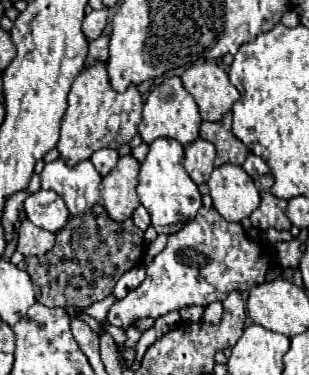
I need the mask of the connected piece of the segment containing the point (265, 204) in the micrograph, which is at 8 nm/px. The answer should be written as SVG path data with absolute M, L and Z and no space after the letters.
M267 174L267 176L259 176L255 180L255 186L261 194L261 204L259 208L249 216L251 220L251 226L255 226L257 230L265 232L269 228L275 228L275 230L289 230L291 228L291 222L289 218L285 216L285 210L287 210L287 200L283 198L277 198L271 194L271 186L273 186L273 176Z

